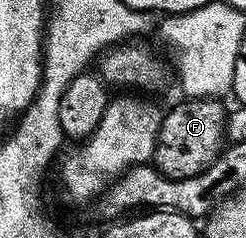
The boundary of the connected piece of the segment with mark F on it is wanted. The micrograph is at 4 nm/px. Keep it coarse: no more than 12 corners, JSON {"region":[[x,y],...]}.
{"region":[[182,100],[162,115],[153,165],[197,176],[225,145],[225,109]]}

